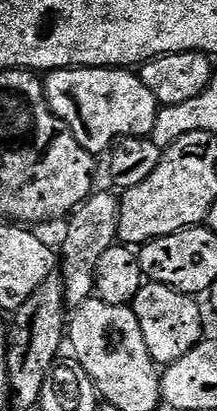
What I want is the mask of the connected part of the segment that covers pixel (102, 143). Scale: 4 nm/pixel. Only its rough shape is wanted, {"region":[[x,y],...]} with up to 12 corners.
{"region":[[129,69],[52,70],[54,115],[95,156],[153,135],[156,96]]}

